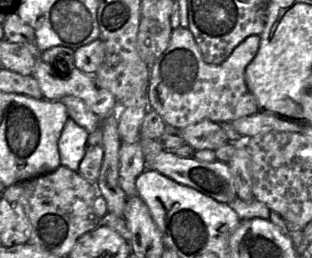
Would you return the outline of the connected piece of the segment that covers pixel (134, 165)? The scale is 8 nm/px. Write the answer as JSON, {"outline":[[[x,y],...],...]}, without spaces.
{"outline":[[[139,142],[124,143],[119,150],[119,182],[127,197],[138,195],[136,179],[146,170],[146,160]]]}

